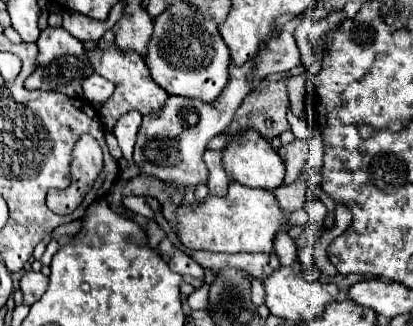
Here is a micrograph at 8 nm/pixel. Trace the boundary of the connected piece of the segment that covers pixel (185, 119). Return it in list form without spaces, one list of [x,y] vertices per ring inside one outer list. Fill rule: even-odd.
[[[257,58],[247,62],[247,66],[235,66],[231,62],[231,82],[223,88],[223,94],[219,94],[219,102],[205,104],[193,98],[179,98],[169,96],[167,106],[159,114],[147,114],[143,116],[133,160],[135,164],[151,176],[165,180],[183,182],[185,186],[197,186],[207,182],[207,166],[203,162],[203,152],[207,150],[207,142],[223,134],[227,126],[233,120],[235,110],[241,106],[245,96],[251,92],[251,86],[247,86],[247,74],[251,74],[251,66],[255,66]]]

